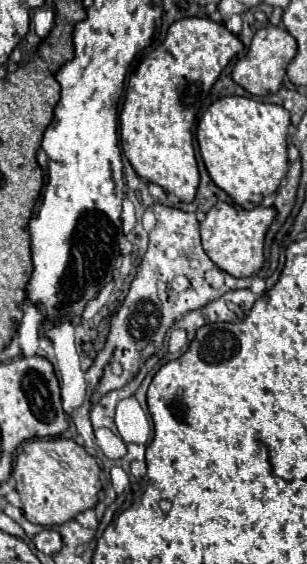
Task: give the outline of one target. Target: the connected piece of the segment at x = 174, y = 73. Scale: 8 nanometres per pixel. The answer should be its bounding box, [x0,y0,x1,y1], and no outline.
[120,18,244,202]

